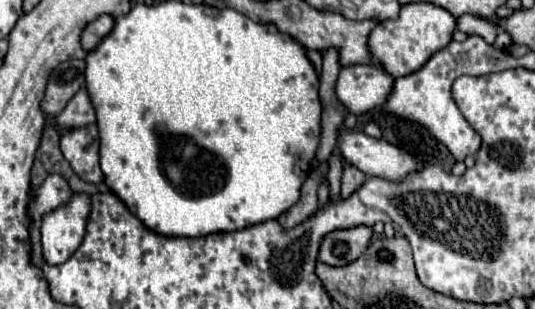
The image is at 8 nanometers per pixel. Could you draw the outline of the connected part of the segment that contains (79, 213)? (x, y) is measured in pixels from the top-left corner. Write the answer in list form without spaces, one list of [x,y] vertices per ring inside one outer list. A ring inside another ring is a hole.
[[[75,193],[65,207],[43,217],[43,249],[51,265],[59,265],[71,257],[85,233],[85,219],[89,215],[89,195]]]

